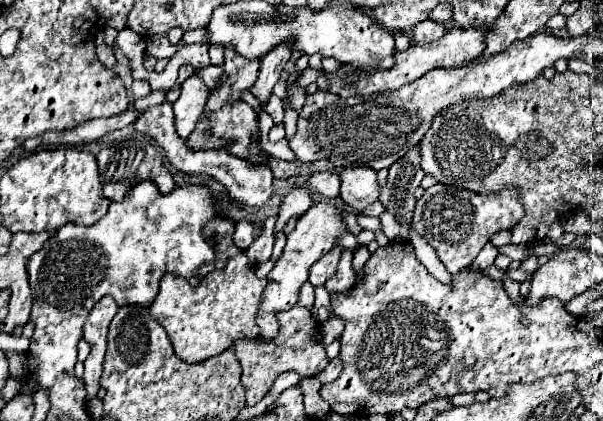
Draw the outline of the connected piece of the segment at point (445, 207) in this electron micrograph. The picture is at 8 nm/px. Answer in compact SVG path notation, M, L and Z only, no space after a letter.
M435 183L425 189L423 197L415 205L411 227L437 251L439 261L449 273L467 269L481 251L481 245L489 243L497 231L509 231L519 217L525 215L521 205L521 189L509 187L501 193L479 195L469 189L453 189L449 185Z

